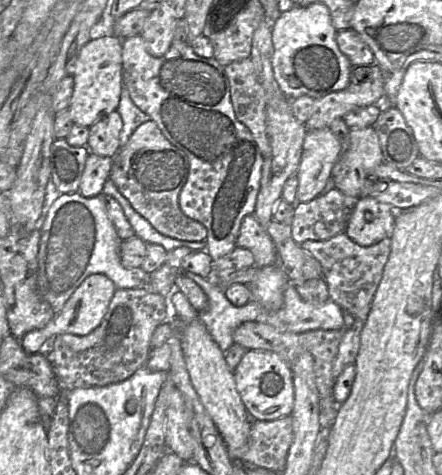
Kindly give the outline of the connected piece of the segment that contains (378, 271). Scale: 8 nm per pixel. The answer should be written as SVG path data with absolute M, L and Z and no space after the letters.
M343 232L324 241L305 241L300 247L320 263L330 300L354 318L367 320L391 252L391 243L388 237L372 246L360 246Z

